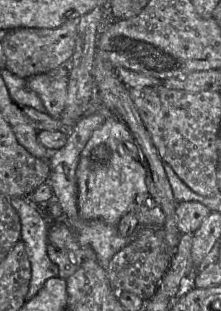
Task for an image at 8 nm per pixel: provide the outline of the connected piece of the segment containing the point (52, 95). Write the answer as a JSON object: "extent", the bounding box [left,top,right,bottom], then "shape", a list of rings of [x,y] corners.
{"extent":[27,61,70,118],"shape":[[[70,61],[48,73],[34,75],[27,79],[27,86],[42,100],[46,112],[60,118],[67,100]]]}

